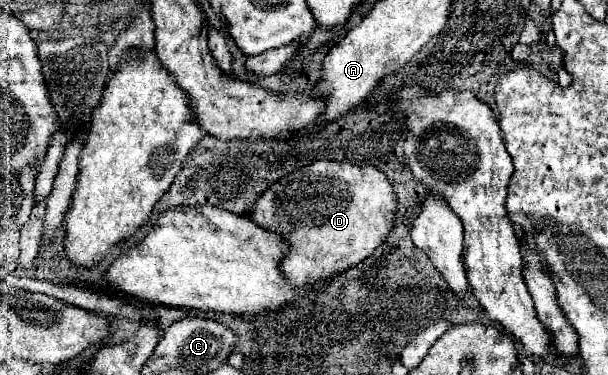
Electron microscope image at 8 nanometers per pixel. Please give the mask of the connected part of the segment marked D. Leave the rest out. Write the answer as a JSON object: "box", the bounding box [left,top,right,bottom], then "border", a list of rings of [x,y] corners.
{"box":[247,159,397,288],"border":[[[323,159],[307,164],[307,170],[293,170],[273,182],[255,200],[247,216],[259,228],[279,234],[289,244],[289,252],[281,260],[281,274],[285,276],[285,280],[293,288],[311,288],[319,280],[329,280],[359,264],[363,258],[371,256],[393,228],[395,206],[397,198],[393,186],[375,166],[357,166],[349,162]]]}

